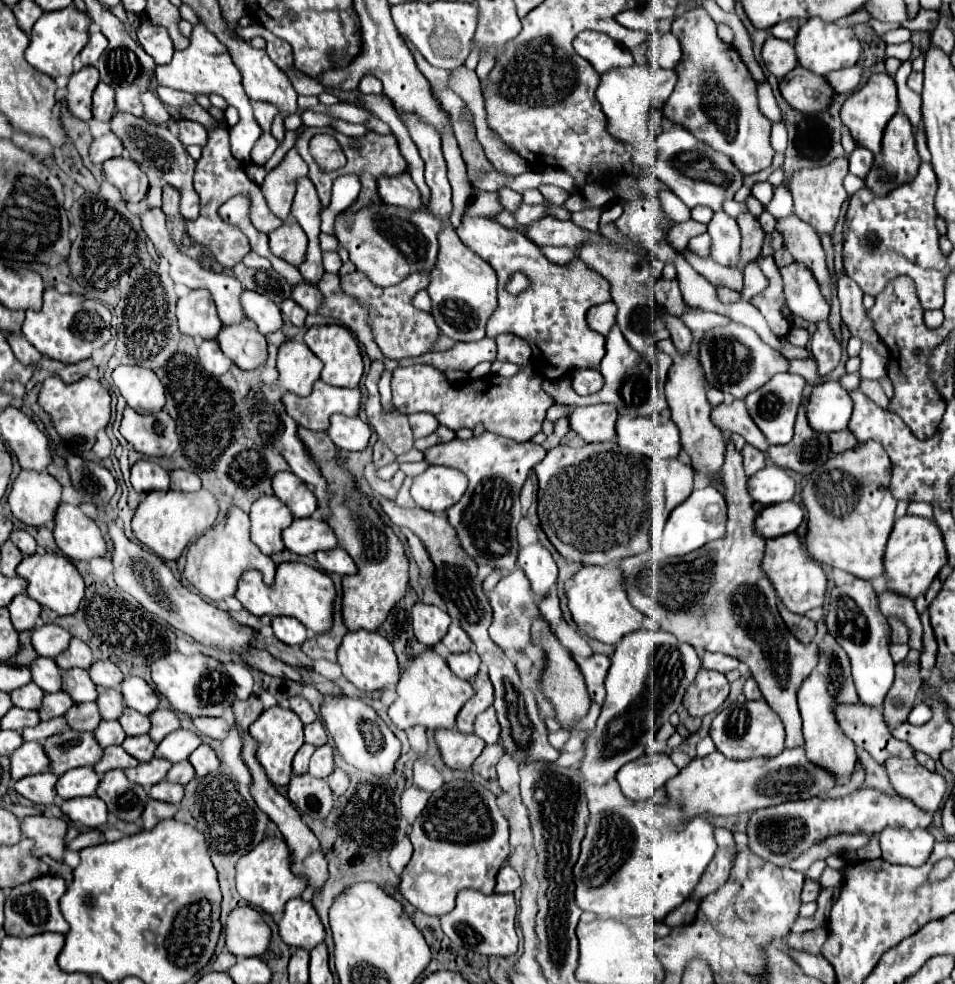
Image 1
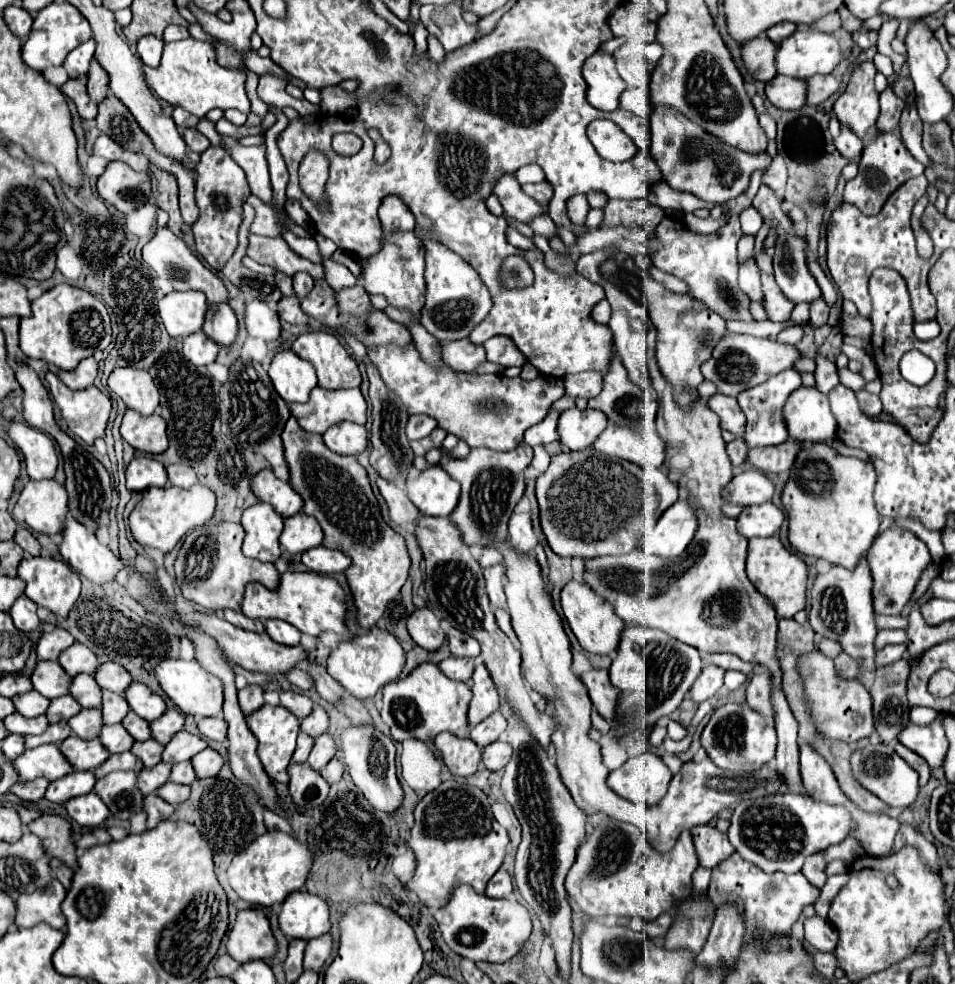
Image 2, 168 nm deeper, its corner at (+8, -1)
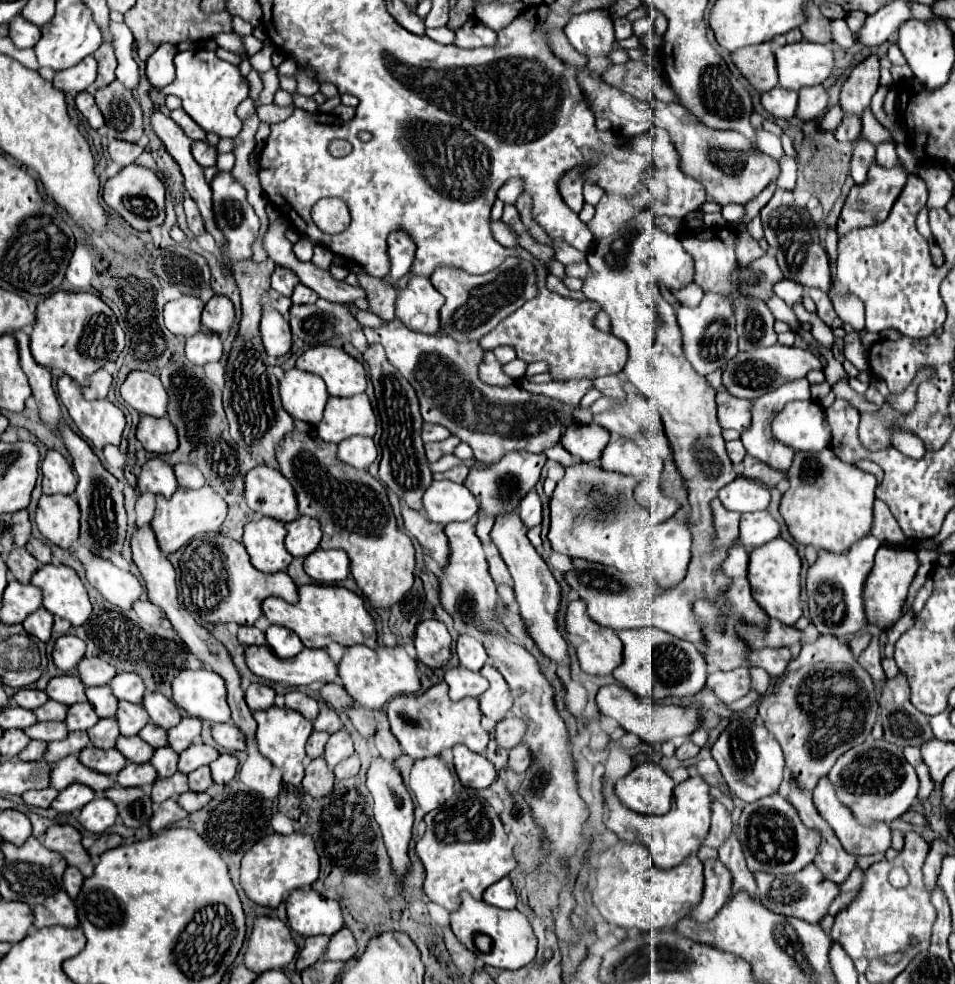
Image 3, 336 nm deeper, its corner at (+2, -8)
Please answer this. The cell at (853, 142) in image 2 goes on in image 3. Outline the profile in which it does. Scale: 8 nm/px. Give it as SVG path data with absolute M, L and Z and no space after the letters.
M844 115L840 127L834 131L836 139L840 143L844 141L856 141L860 137L860 117L850 117L850 115Z

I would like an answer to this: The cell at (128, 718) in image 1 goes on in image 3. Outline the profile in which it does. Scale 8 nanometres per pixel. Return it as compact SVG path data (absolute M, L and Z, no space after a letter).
M148 723L138 735L140 735L148 745L152 745L154 749L168 745L168 735L166 735L166 731L160 729L160 727L156 727L156 725L152 725L152 723Z

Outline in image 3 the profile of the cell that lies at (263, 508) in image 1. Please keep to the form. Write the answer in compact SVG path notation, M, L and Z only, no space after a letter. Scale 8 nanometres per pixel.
M258 517L244 525L244 547L252 565L262 573L286 571L294 559L284 547L286 529L284 523L272 517Z

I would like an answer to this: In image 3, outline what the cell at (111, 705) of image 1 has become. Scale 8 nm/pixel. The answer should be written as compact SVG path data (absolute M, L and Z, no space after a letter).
M120 701L118 703L116 721L120 725L120 733L126 735L126 737L130 737L130 735L138 735L140 729L150 721L150 717L148 717L148 713L144 711L142 705Z

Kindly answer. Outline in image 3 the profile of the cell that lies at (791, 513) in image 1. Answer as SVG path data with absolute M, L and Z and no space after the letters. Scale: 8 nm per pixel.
M768 511L744 513L740 519L740 543L744 547L760 547L778 535L780 525Z

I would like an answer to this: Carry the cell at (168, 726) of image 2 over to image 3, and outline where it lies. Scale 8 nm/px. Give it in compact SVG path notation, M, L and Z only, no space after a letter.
M184 717L176 727L172 727L168 731L168 745L176 753L182 753L192 741L196 741L200 737L200 729L202 729L202 721L200 719Z

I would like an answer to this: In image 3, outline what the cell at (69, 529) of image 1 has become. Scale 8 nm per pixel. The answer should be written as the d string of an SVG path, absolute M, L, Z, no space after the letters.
M92 555L90 561L84 565L84 569L86 569L88 583L92 587L96 587L98 593L106 601L110 601L114 605L126 605L128 603L128 609L130 609L132 603L142 593L140 581L130 571L122 571L120 567L116 567L108 559Z

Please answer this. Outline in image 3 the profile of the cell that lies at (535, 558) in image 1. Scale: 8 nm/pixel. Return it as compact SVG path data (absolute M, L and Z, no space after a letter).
M534 489L520 503L520 519L526 529L532 529L534 525L542 523L542 505L540 505L538 493Z

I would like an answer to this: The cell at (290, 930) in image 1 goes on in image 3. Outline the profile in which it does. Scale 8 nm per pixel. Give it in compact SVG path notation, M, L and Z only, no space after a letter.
M312 889L292 891L286 907L290 929L302 937L334 935L344 925L338 901L324 899Z

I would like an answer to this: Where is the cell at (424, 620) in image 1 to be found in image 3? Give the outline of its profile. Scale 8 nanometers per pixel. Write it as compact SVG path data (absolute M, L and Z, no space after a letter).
M430 619L416 627L418 659L432 669L444 667L450 661L450 641L450 633L442 621Z

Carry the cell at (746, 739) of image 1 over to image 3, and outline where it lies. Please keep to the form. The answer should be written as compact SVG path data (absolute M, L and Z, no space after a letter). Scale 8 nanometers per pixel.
M732 717L728 727L720 733L716 743L712 745L712 757L718 763L728 787L746 803L752 803L760 797L772 795L778 791L784 775L784 757L778 741L758 725L756 721L748 721L742 717Z

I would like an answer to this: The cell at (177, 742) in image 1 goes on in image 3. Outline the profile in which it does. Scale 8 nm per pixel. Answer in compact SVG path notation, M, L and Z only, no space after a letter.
M196 741L192 743L188 749L184 749L180 753L180 761L178 761L178 771L182 773L190 773L202 765L210 765L220 753L212 747L212 745L206 745L202 741Z

